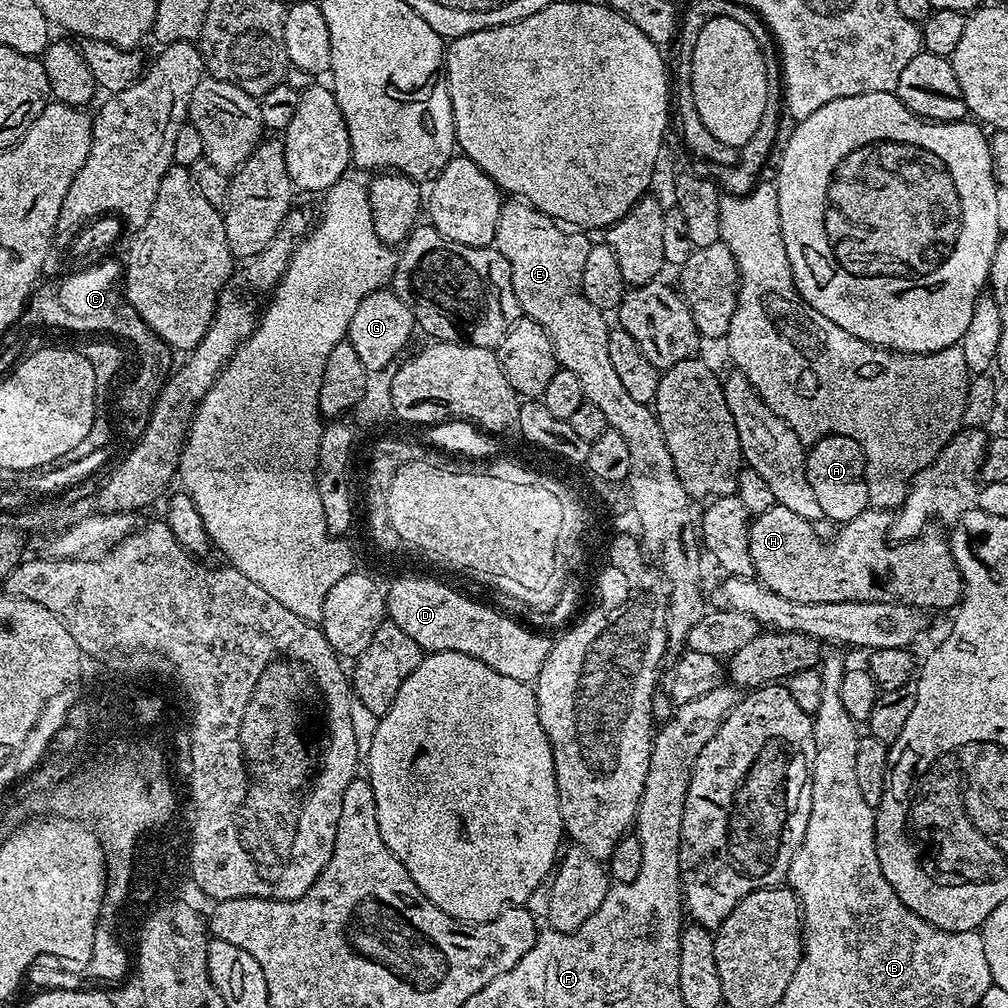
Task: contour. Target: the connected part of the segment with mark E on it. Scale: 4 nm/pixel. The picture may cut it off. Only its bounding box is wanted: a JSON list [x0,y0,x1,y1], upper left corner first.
[494,198,660,434]

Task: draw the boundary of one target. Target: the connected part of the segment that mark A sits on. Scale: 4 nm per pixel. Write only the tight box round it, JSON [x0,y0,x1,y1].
[806,436,869,521]

